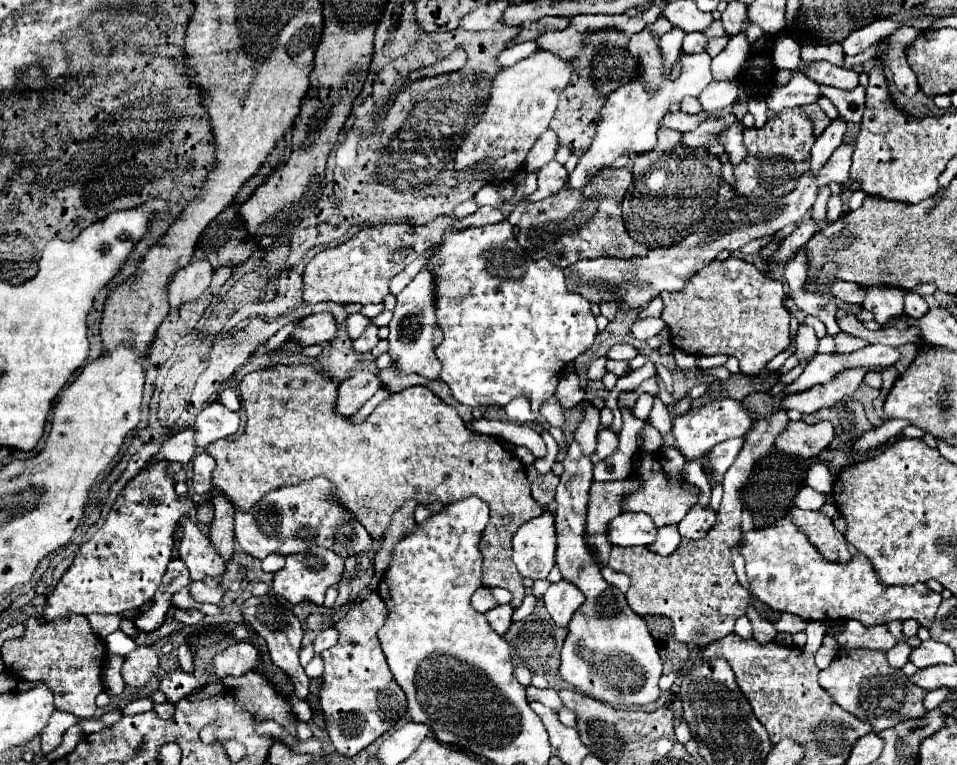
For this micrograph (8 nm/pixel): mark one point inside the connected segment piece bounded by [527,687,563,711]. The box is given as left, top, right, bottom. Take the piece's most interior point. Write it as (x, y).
(550, 697)

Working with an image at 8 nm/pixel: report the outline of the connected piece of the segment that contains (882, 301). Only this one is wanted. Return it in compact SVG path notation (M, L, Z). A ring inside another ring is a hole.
M869 287L861 307L871 311L879 325L885 325L903 313L903 291L899 287Z

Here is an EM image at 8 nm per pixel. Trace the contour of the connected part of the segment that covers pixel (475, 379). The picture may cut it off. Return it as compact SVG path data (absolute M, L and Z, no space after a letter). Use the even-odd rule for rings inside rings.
M509 221L467 229L449 227L431 251L425 269L433 273L437 287L435 315L443 341L435 347L435 355L443 365L441 379L463 405L505 407L511 399L527 395L531 399L531 409L539 413L541 403L555 393L567 363L587 351L595 341L597 325L591 303L567 289L559 265L553 265L549 259L533 261L527 255L517 243ZM525 279L531 279L531 283L527 285Z

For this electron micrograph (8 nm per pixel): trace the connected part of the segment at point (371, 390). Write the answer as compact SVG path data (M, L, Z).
M357 371L351 377L343 379L337 389L335 413L341 417L351 417L369 397L379 391L381 383L375 373L371 371Z

